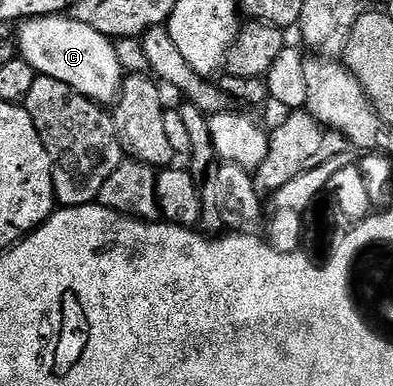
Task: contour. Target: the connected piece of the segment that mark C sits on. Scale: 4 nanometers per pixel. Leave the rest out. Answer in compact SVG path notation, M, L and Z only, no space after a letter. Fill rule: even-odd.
M70 16L33 18L24 26L27 27L23 30L23 39L17 42L17 50L21 57L40 75L47 75L56 78L57 81L73 84L76 91L95 103L111 104L118 99L119 91L123 89L125 71L119 63L118 52L112 39L89 28L89 24L81 24L76 18Z

